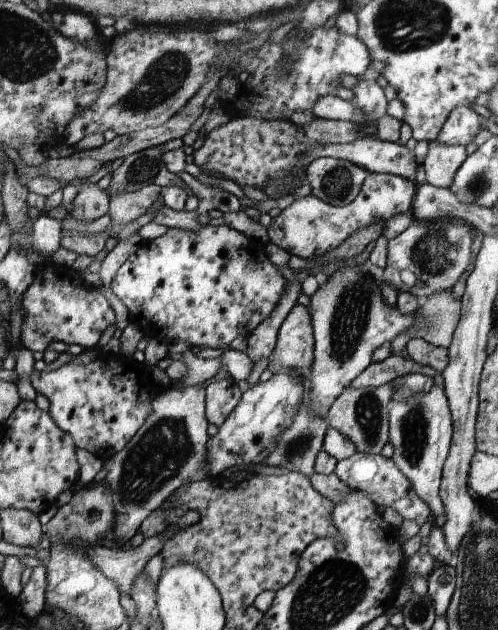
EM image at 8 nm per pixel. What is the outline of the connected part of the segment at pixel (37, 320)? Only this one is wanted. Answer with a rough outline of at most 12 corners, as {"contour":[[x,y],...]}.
{"contour":[[37,264],[21,344],[95,349],[114,310],[81,272]]}

